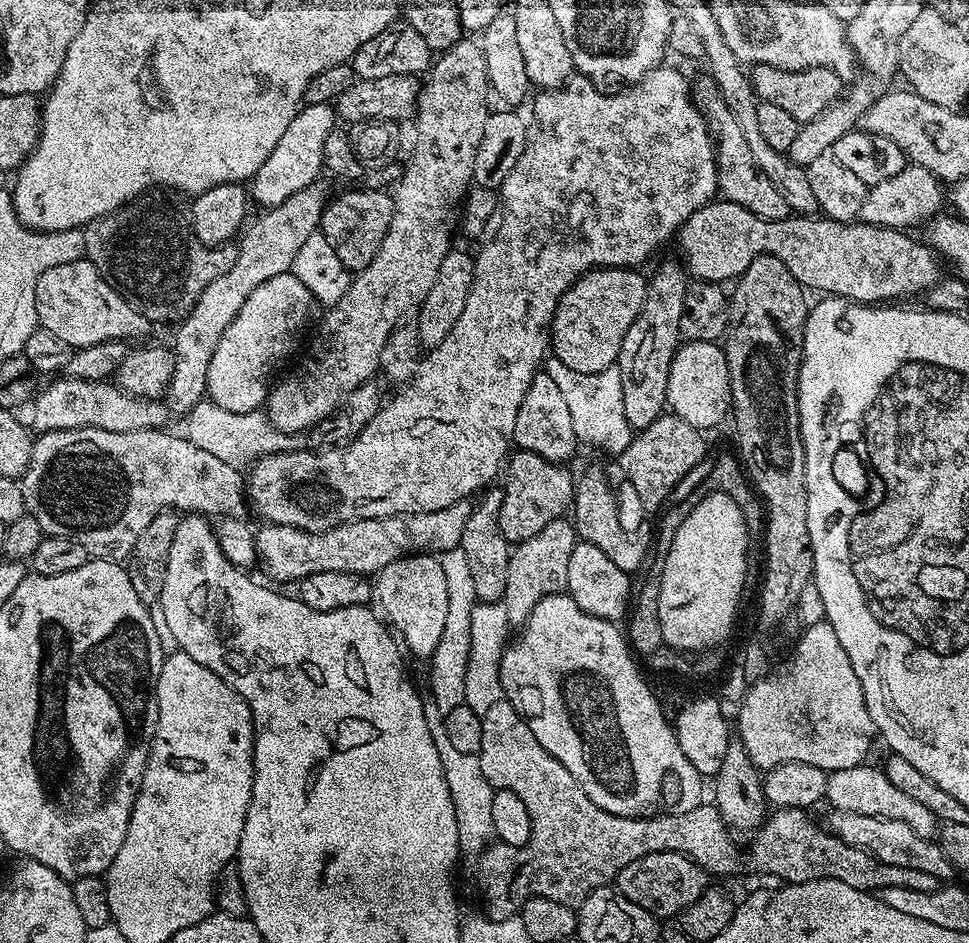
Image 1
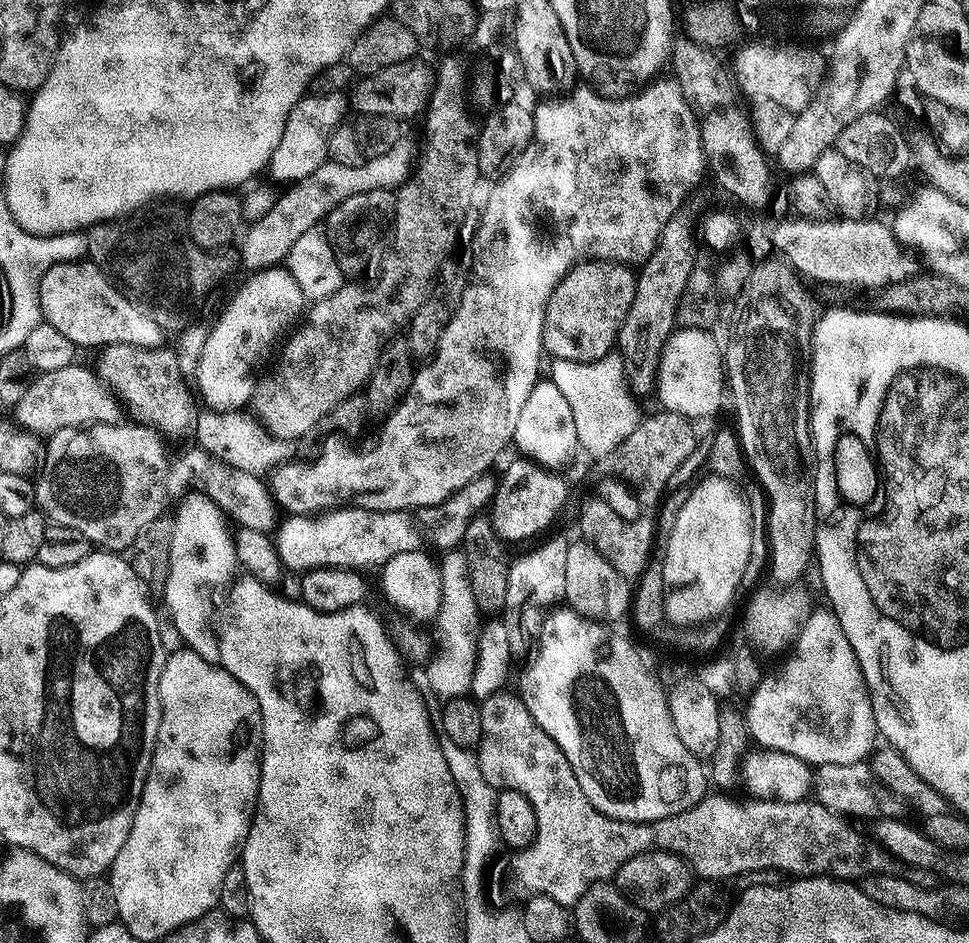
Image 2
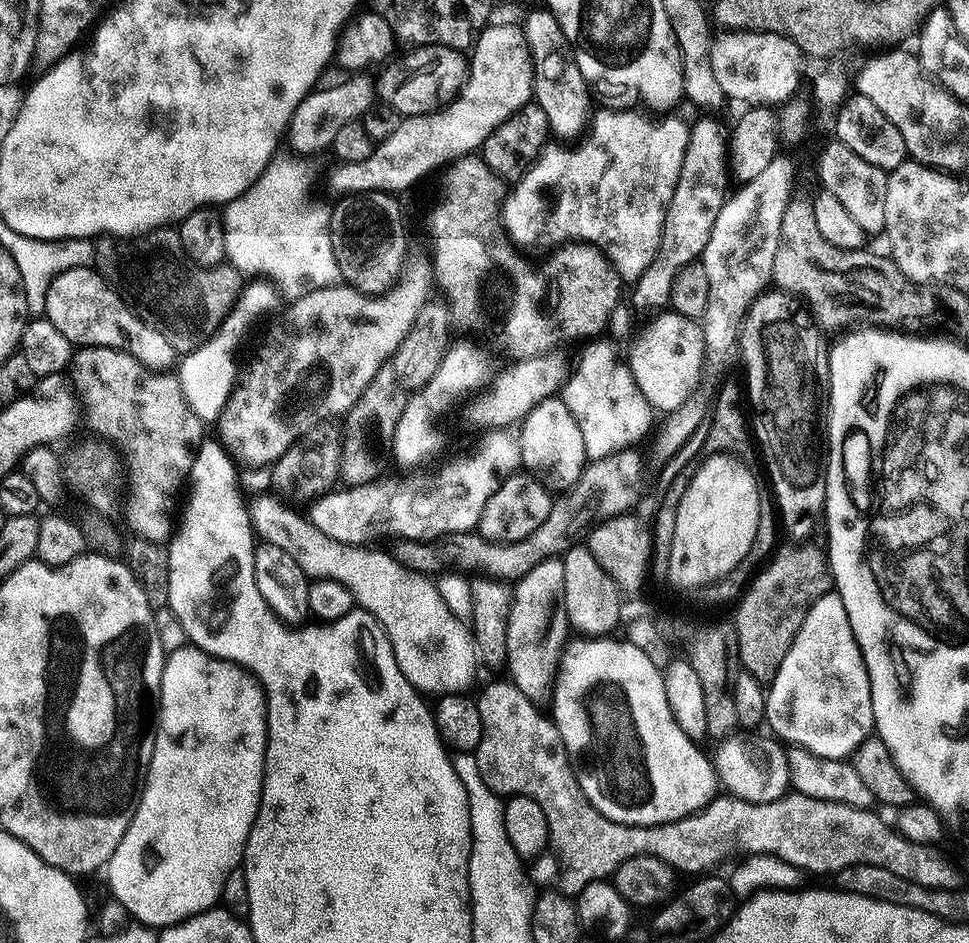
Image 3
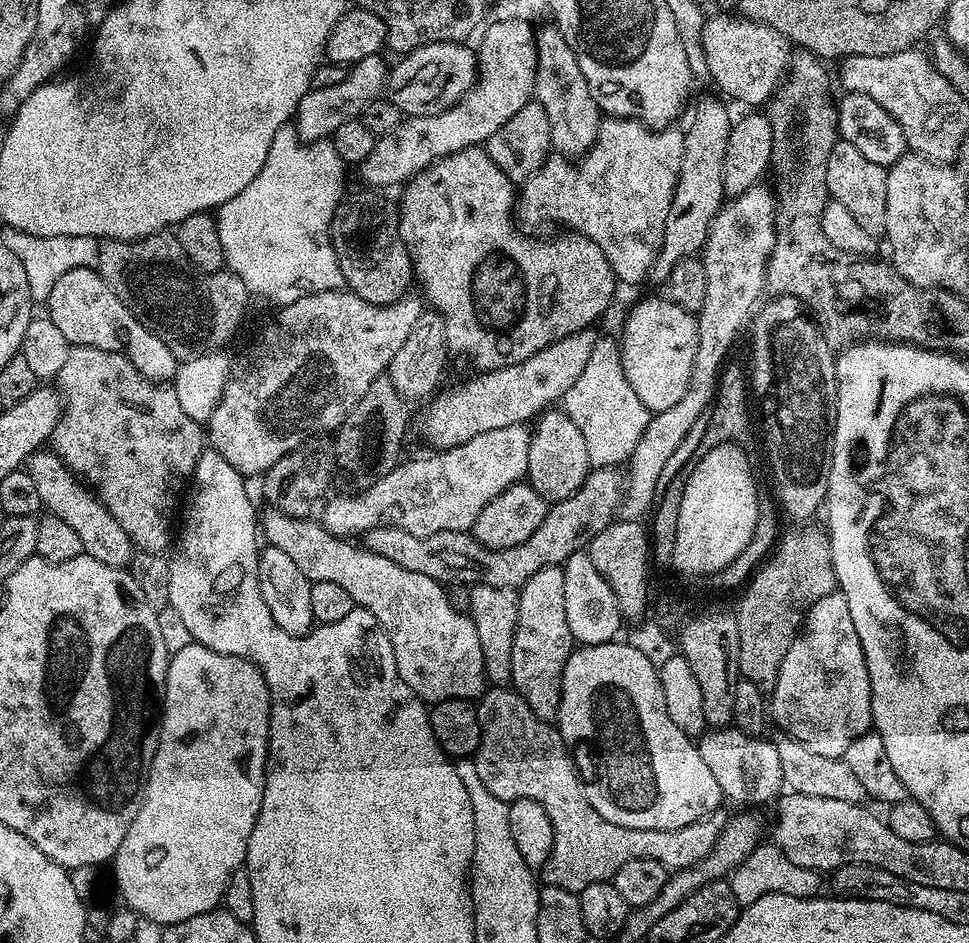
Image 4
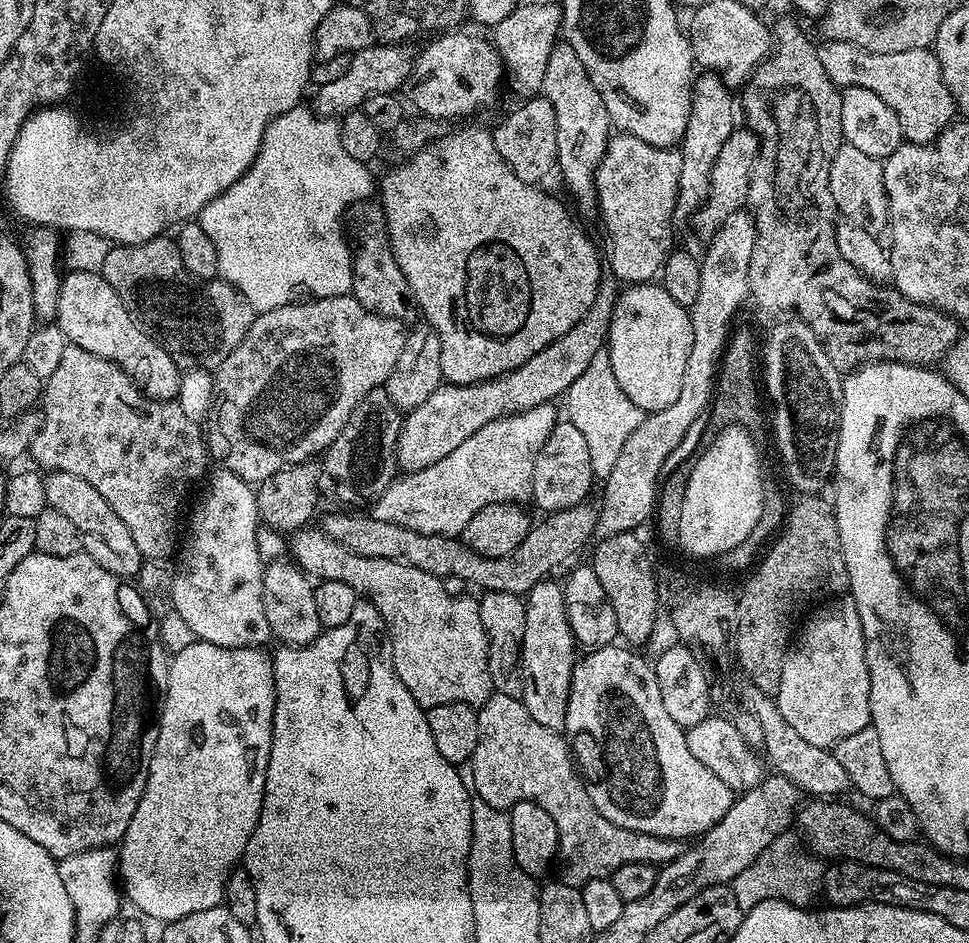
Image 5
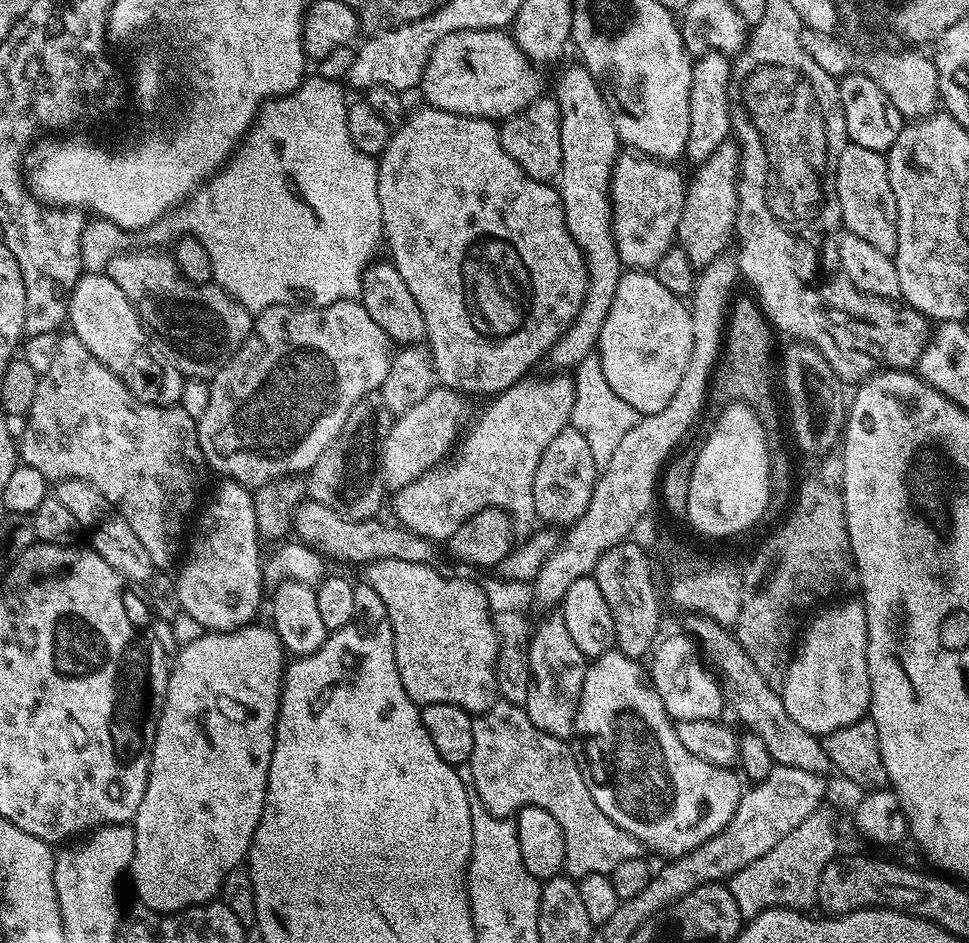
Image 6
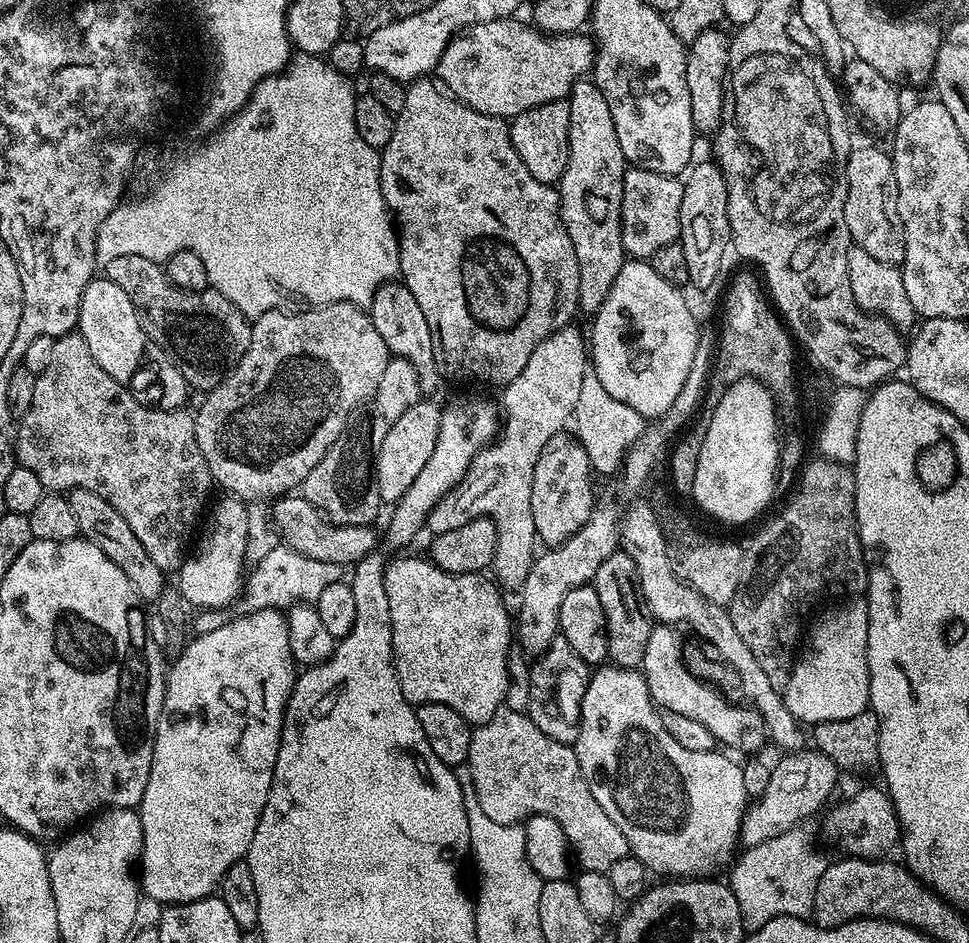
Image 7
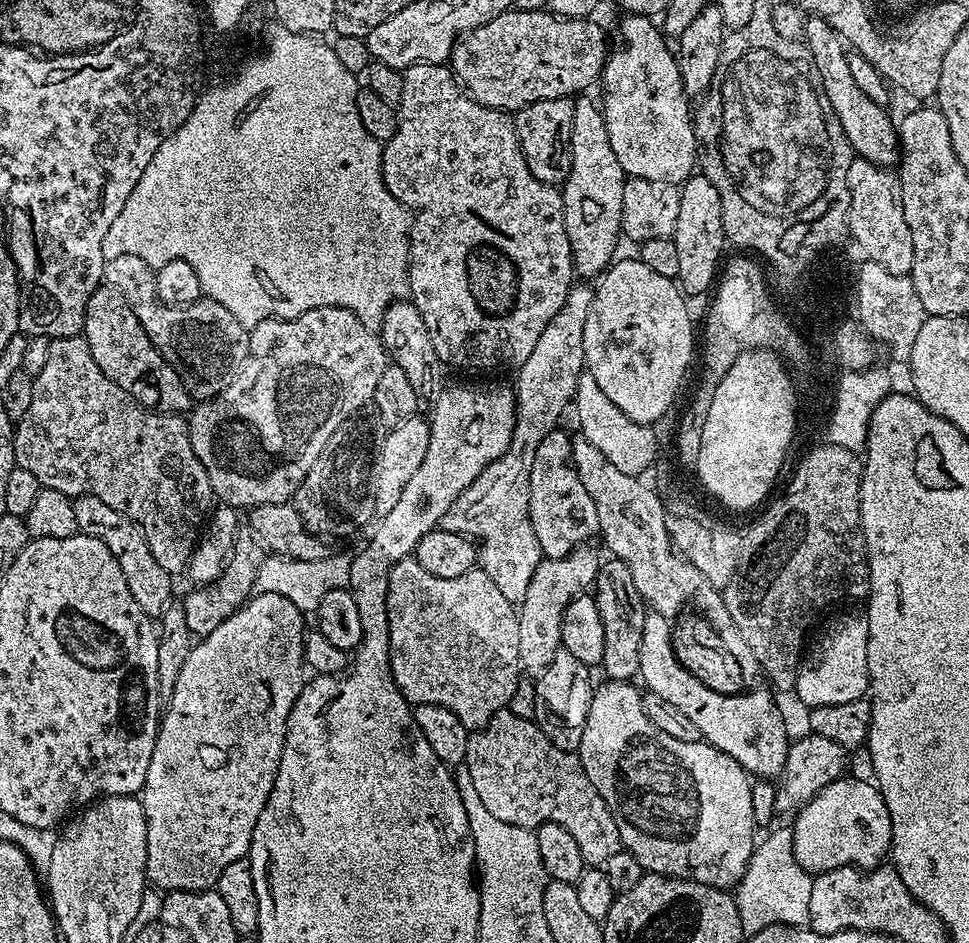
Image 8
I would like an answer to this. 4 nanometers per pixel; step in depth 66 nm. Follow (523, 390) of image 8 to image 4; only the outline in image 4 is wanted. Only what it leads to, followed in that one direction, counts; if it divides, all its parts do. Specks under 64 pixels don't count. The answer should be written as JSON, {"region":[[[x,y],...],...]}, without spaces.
{"region":[[[515,424],[478,434],[462,446],[431,454],[433,456],[424,456],[421,460],[397,463],[381,480],[367,485],[357,496],[329,499],[323,505],[324,529],[345,538],[360,538],[378,526],[391,524],[419,536],[438,534],[442,530],[467,532],[478,514],[482,514],[486,502],[498,498],[510,485],[519,484],[527,477],[530,432],[525,425]]]}

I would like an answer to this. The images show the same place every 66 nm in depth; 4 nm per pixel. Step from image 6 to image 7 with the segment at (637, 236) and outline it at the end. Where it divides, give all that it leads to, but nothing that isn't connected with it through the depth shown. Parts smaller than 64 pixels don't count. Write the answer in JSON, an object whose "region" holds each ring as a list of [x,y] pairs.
{"region":[[[635,166],[625,171],[620,225],[622,246],[629,257],[647,261],[654,254],[654,250],[679,241],[683,189],[683,179],[675,176],[658,174],[654,170]]]}

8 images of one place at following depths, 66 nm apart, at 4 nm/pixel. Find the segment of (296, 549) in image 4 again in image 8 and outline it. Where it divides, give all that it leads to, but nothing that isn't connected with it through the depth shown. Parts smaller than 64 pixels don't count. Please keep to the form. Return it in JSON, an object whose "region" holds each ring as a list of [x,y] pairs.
{"region":[[[415,558],[398,560],[390,570],[388,621],[390,622],[390,666],[398,690],[409,704],[433,704],[454,710],[470,730],[484,728],[496,712],[507,709],[516,687],[522,682],[518,658],[517,609],[494,586],[484,569],[471,568],[459,578],[434,578],[418,566]]]}

